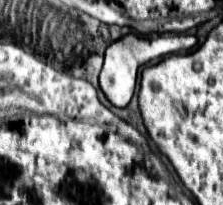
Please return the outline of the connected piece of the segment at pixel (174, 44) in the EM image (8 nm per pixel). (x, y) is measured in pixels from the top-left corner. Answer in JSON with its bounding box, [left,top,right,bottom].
[99,33,197,107]

